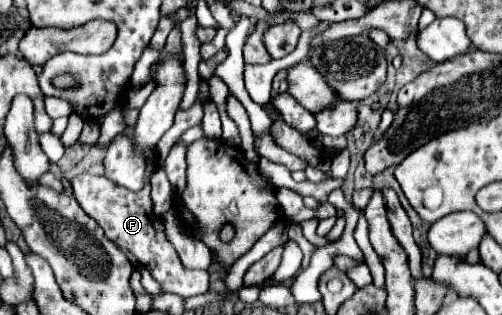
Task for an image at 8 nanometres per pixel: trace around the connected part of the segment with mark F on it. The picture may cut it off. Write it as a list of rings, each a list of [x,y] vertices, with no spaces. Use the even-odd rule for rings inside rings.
[[[79,174],[71,180],[73,196],[81,204],[81,208],[105,230],[107,238],[113,240],[121,250],[129,250],[149,272],[151,276],[163,286],[165,292],[173,292],[179,296],[197,296],[207,292],[209,278],[205,270],[189,270],[181,264],[175,248],[165,236],[163,218],[153,214],[153,202],[149,196],[149,182],[145,190],[131,192],[109,178],[93,176],[93,174]]]

